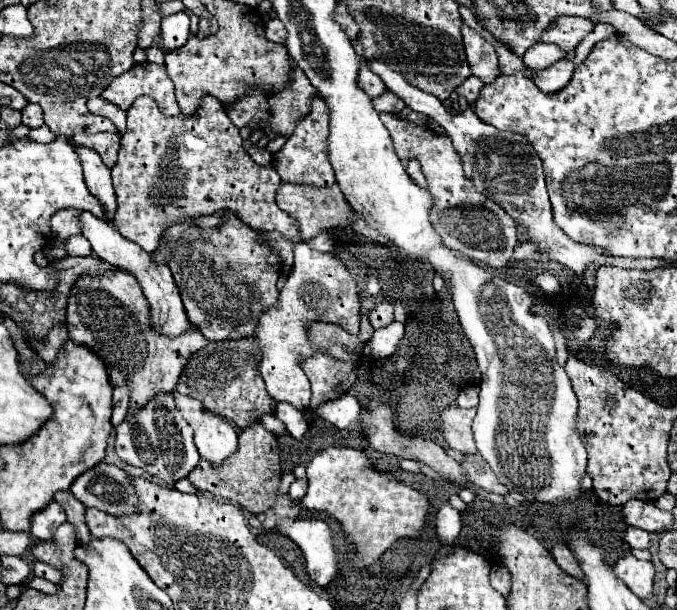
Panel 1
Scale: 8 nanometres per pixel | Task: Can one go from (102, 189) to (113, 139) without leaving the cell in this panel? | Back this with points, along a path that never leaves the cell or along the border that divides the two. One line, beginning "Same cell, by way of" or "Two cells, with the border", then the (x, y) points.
Two cells, with the border (72, 138), (77, 144), (93, 149), (111, 169)

